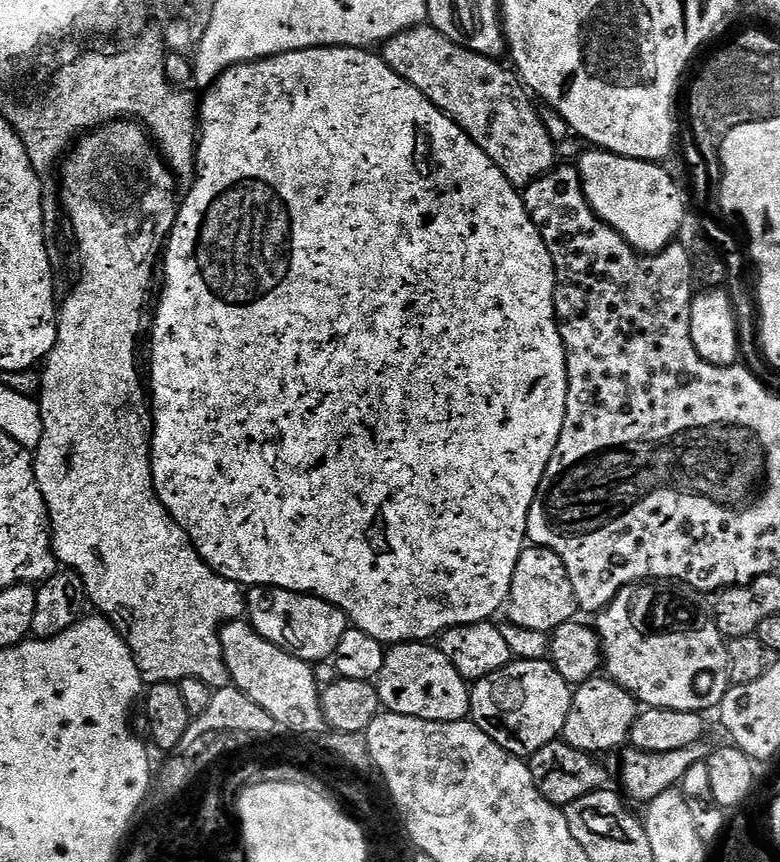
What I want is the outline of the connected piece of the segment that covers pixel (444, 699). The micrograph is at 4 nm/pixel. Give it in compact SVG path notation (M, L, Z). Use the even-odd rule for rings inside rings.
M405 642L389 647L384 654L378 689L381 705L387 711L410 718L445 724L469 719L472 711L469 681L463 680L458 670L450 666L439 647L428 642Z

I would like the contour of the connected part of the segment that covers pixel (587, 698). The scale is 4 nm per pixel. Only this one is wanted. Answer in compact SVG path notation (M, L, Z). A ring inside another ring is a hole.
M597 674L586 682L575 685L570 702L570 714L566 714L563 743L589 754L623 749L629 743L632 727L638 715L638 701L620 684L607 675Z

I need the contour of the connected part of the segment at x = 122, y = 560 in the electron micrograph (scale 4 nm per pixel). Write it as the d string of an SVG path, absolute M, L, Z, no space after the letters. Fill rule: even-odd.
M132 118L114 120L111 124L101 124L91 134L75 141L74 147L63 157L58 168L60 176L60 200L64 203L64 212L68 215L68 224L72 227L72 236L76 239L76 252L80 255L80 281L72 288L68 297L63 297L58 308L56 321L56 341L50 354L43 361L44 377L40 380L38 403L42 414L42 442L34 449L36 481L42 490L42 498L48 507L50 531L52 533L52 550L57 561L65 569L76 572L82 578L87 599L97 613L115 626L117 632L130 646L130 654L140 671L141 681L145 685L175 684L186 678L198 678L206 682L213 690L229 687L228 667L222 654L220 629L232 620L239 620L246 612L246 592L233 580L220 576L196 552L190 538L174 522L174 518L162 506L152 484L152 445L150 443L150 404L146 399L146 384L140 381L140 368L136 365L136 343L140 340L140 327L144 324L144 307L148 304L148 291L152 288L152 271L157 271L158 261L165 251L168 235L176 225L178 180L167 160L160 154L148 129Z

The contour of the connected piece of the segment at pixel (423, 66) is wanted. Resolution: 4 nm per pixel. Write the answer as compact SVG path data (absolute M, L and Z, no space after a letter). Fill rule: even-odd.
M431 26L411 28L394 34L389 40L384 41L382 55L386 66L390 66L394 74L406 78L410 86L417 88L433 106L445 112L491 158L498 170L506 174L506 178L516 189L528 188L535 180L542 179L545 174L557 167L558 144L547 133L541 113L536 113L529 89L524 87L520 77L511 67L503 68L499 59L483 56L474 50L466 50L466 46L450 42L446 34Z

